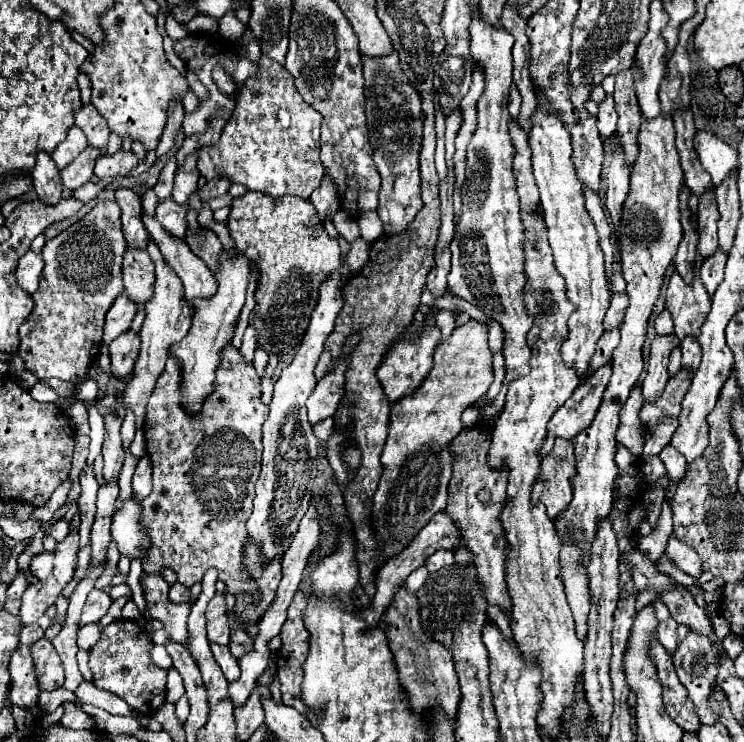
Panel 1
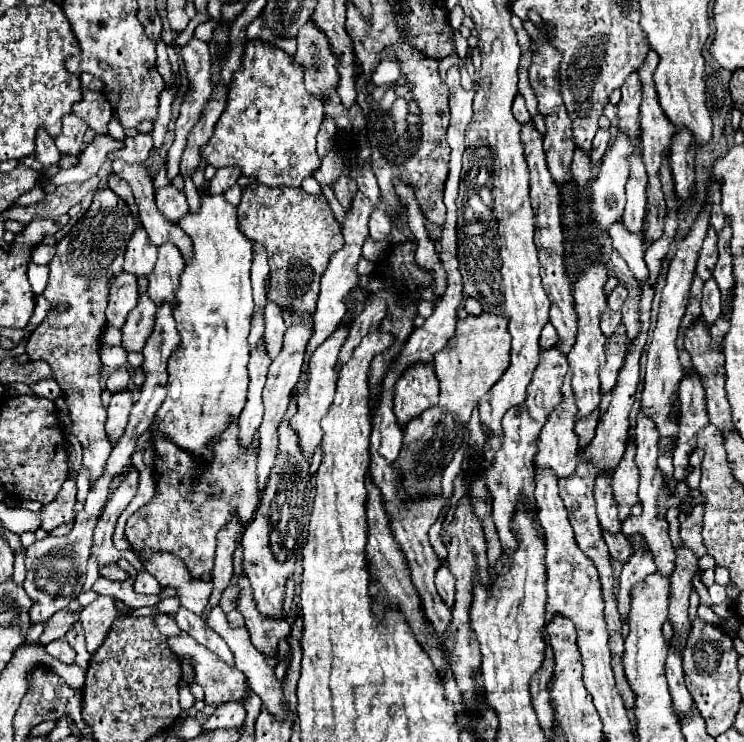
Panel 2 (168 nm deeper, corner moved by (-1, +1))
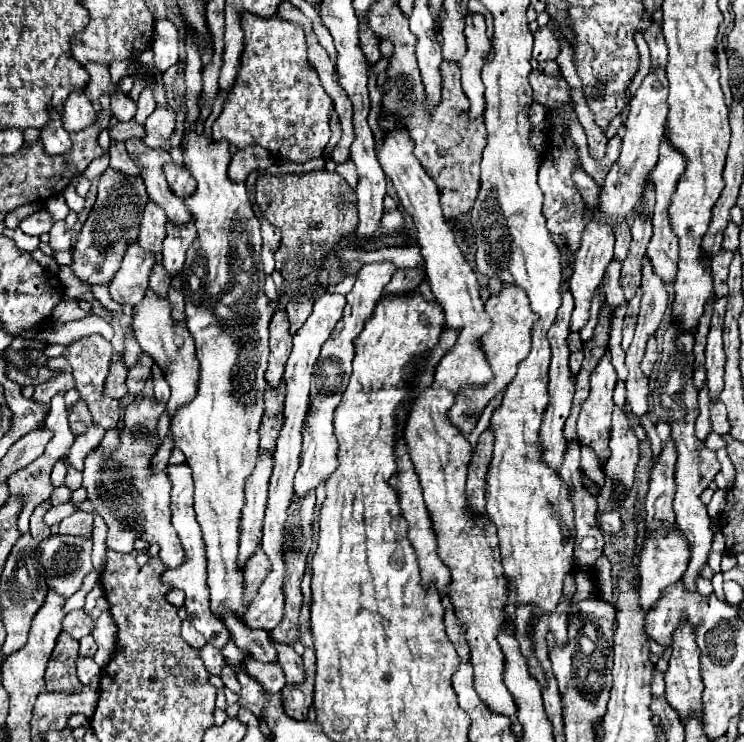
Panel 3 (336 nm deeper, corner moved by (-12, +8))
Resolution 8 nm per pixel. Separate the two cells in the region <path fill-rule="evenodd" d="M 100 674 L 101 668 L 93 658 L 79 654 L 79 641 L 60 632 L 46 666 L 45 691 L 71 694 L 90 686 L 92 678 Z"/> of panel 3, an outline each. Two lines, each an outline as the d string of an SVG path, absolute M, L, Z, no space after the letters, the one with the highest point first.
M60 632L46 666L45 691L71 694L85 687L78 679L76 668L78 654L79 641L71 639L66 632Z
M78 654L76 668L78 679L80 679L80 682L83 683L84 686L90 686L92 678L101 674L101 668L96 664L96 661L82 654Z

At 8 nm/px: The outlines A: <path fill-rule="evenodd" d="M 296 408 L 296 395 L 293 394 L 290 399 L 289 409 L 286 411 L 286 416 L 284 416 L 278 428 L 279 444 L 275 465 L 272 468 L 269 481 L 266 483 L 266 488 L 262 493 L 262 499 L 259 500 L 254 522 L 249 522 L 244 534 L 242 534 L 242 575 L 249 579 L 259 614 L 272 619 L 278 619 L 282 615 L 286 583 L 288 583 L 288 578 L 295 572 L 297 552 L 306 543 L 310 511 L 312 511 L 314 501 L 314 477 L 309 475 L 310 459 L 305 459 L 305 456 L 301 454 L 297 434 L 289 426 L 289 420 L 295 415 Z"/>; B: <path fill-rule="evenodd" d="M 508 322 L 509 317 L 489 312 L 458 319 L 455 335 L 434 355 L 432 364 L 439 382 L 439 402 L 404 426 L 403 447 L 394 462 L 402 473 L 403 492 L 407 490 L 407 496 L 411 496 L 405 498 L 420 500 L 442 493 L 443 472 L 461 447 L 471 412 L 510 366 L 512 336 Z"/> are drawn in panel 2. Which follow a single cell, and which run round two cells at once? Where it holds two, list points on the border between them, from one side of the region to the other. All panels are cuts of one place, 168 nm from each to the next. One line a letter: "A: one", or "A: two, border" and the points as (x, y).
A: one
B: one

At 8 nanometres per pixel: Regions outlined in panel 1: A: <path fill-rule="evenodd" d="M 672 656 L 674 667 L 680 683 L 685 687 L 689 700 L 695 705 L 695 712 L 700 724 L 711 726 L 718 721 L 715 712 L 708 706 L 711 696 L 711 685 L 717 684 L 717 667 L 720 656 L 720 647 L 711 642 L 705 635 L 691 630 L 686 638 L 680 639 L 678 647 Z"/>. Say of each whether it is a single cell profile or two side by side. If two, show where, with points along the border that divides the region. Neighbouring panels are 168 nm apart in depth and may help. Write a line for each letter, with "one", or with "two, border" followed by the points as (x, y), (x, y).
A: one

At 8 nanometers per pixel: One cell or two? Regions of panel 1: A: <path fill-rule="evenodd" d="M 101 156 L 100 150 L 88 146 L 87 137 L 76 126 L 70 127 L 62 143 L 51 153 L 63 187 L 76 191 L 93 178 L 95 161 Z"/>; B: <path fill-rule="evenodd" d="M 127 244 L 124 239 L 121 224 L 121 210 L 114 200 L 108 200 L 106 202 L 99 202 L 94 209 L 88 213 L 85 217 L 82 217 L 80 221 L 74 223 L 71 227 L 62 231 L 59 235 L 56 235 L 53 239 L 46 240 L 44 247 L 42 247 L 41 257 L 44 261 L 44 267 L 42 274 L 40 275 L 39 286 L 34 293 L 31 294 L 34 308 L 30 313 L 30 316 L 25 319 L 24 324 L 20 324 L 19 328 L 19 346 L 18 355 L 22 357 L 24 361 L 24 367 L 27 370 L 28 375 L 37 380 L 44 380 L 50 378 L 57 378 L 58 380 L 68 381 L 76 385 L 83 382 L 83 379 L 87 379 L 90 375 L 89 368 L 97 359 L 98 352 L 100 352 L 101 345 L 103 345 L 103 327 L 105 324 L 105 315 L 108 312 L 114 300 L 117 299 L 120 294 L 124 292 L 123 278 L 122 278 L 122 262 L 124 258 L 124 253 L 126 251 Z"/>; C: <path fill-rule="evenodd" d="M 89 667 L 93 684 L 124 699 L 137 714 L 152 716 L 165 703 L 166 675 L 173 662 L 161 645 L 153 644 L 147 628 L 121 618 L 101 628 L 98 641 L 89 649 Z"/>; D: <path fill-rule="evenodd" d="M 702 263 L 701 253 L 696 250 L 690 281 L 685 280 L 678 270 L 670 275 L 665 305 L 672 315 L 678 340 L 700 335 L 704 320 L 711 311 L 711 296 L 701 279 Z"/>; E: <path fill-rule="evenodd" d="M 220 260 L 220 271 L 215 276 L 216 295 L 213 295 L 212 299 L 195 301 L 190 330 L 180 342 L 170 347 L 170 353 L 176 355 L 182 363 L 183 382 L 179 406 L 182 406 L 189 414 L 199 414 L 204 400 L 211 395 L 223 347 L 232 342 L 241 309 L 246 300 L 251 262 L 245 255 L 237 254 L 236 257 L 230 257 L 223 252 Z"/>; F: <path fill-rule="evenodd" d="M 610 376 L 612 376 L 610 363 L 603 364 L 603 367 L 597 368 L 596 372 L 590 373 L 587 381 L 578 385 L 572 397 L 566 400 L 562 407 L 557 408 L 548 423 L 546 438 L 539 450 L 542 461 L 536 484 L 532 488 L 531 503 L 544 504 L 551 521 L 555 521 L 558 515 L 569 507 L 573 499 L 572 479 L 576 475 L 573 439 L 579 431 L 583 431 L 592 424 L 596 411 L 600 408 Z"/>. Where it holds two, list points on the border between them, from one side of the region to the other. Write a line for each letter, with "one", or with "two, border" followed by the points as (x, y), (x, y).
A: two, border (88, 146), (74, 158), (60, 170)
B: one
C: two, border (153, 644), (149, 649), (148, 656), (158, 666), (166, 670)
D: one
E: one
F: two, border (572, 440), (558, 437), (552, 443), (551, 450), (542, 458)

